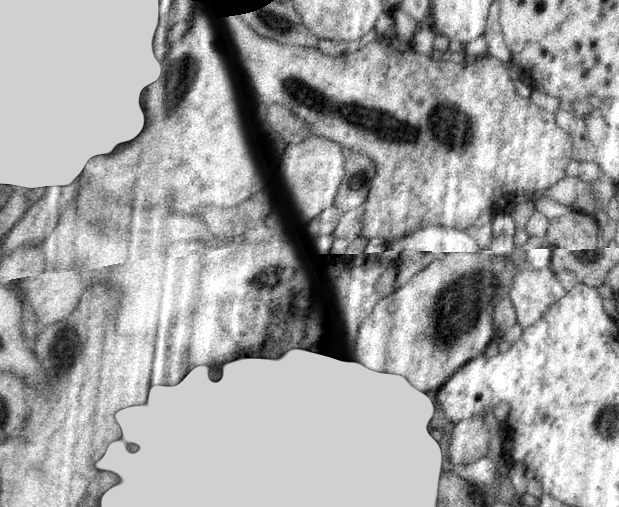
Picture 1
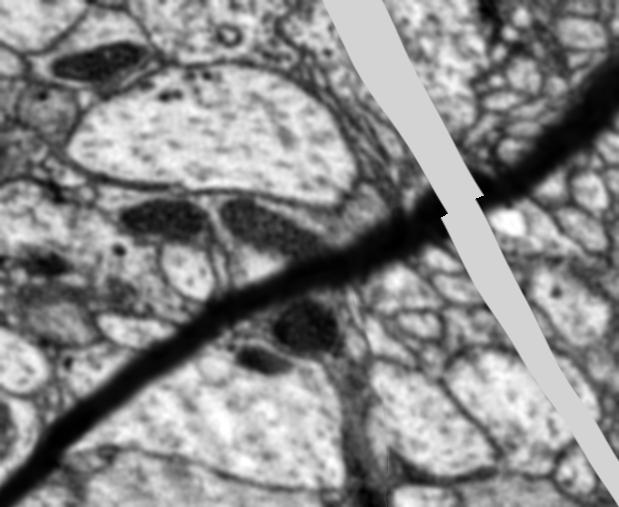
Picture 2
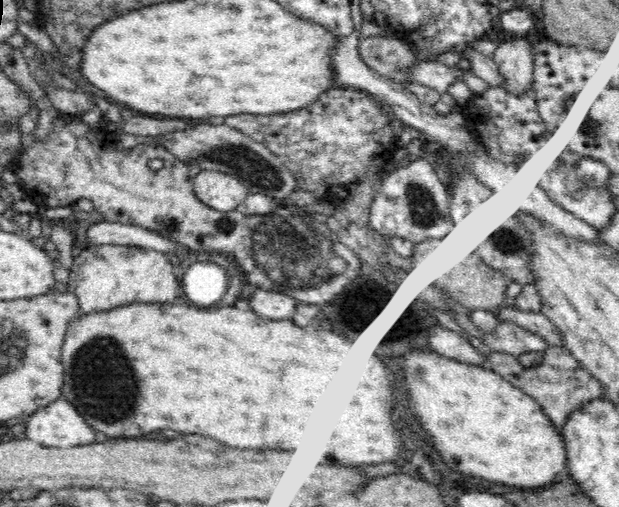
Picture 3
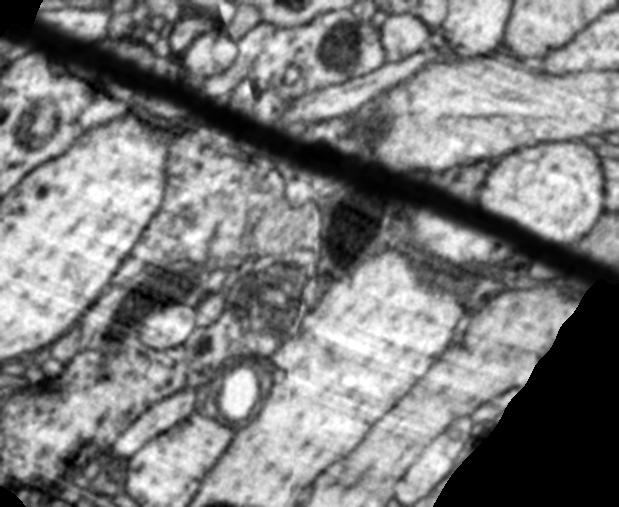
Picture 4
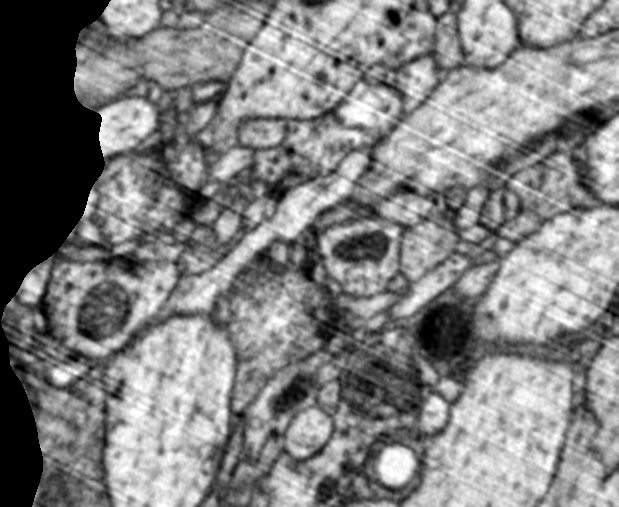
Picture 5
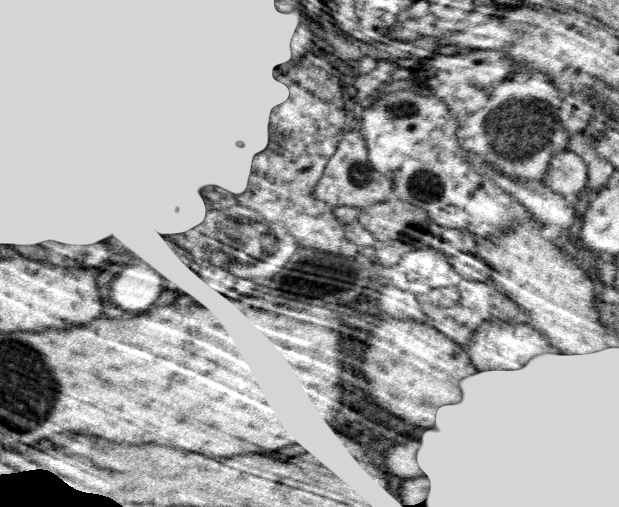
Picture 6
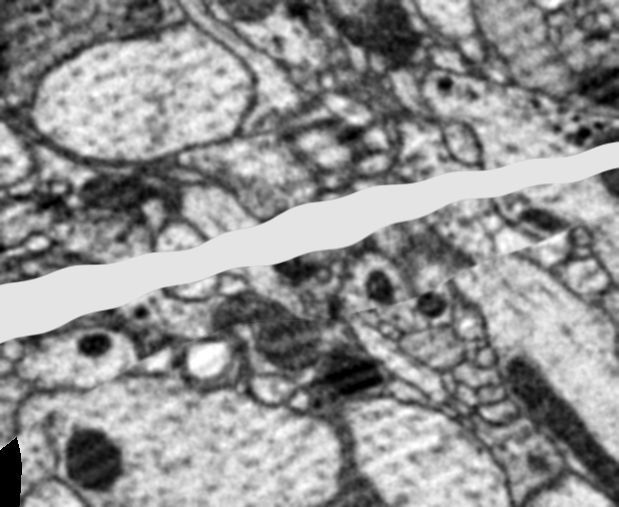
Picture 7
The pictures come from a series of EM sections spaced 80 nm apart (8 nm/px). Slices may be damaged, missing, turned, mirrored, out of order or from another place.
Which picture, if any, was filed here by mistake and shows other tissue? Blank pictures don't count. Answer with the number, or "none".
1

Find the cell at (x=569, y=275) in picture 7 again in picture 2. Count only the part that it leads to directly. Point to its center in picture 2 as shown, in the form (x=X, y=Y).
(x=590, y=190)

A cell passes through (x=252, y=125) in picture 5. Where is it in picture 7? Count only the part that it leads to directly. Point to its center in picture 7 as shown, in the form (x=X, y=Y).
(x=463, y=143)

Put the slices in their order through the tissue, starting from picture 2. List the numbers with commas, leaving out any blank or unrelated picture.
2, 6, 4, 3, 5, 7

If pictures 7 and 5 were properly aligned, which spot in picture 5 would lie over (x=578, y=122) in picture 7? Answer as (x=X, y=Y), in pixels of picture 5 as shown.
(x=278, y=20)

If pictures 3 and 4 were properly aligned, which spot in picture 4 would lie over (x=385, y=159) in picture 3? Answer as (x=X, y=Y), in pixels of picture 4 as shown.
(x=250, y=160)

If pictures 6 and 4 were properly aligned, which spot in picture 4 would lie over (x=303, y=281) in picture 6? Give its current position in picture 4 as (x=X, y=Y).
(x=352, y=231)

